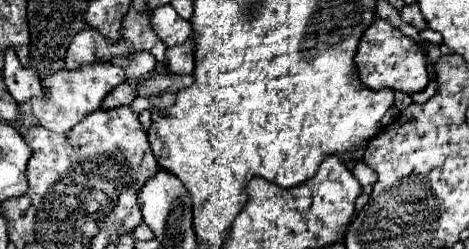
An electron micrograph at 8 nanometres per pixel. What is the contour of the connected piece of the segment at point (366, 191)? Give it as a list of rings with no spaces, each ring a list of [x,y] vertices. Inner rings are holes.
[[[357,163],[357,165],[353,167],[353,175],[357,177],[357,181],[359,181],[361,187],[363,187],[363,195],[357,199],[357,209],[361,209],[361,207],[369,201],[371,189],[373,189],[373,185],[377,183],[377,175],[375,175],[365,163]]]

